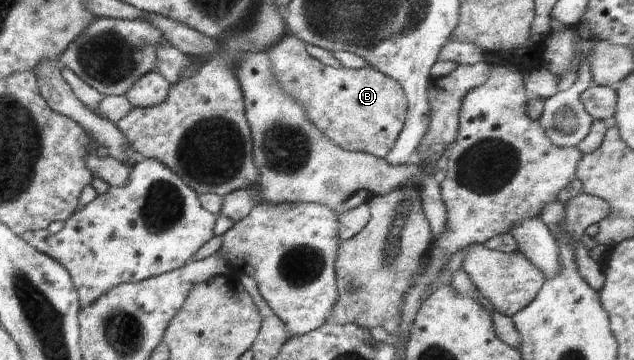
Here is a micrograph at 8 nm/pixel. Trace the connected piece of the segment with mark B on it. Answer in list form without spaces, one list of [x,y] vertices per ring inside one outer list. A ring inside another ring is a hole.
[[[292,33],[266,51],[272,59],[279,84],[304,108],[307,120],[332,143],[351,152],[364,152],[385,158],[398,139],[407,112],[402,86],[372,66],[348,69],[320,63],[308,55],[307,43]]]

